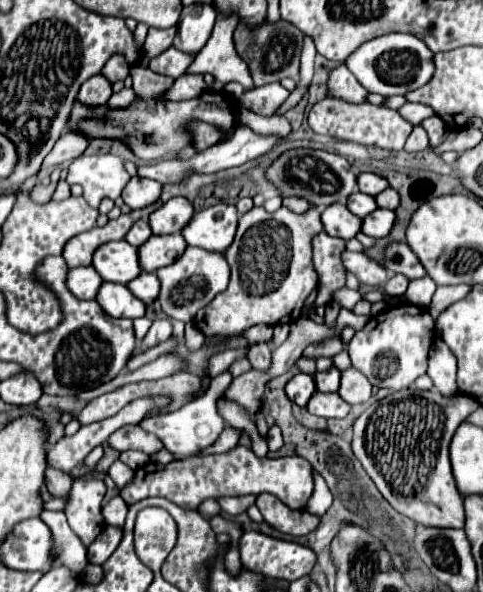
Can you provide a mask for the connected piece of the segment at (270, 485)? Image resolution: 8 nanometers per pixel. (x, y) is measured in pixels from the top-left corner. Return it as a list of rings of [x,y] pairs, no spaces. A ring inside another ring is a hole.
[[[237,446],[227,454],[197,456],[187,460],[173,460],[169,464],[149,462],[137,470],[135,480],[127,484],[119,494],[127,504],[133,504],[143,498],[161,496],[167,500],[179,500],[181,508],[197,510],[199,504],[211,496],[245,496],[271,492],[289,508],[305,508],[307,500],[313,494],[311,464],[301,456],[283,456],[283,458],[257,458],[249,448]]]

